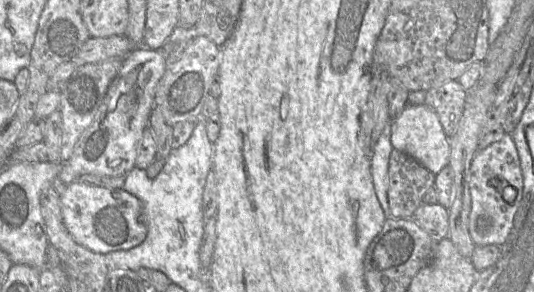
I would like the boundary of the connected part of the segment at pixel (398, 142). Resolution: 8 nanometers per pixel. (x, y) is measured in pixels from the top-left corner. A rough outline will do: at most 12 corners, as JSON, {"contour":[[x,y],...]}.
{"contour":[[408,104],[392,121],[393,148],[434,175],[449,165],[436,112]]}

